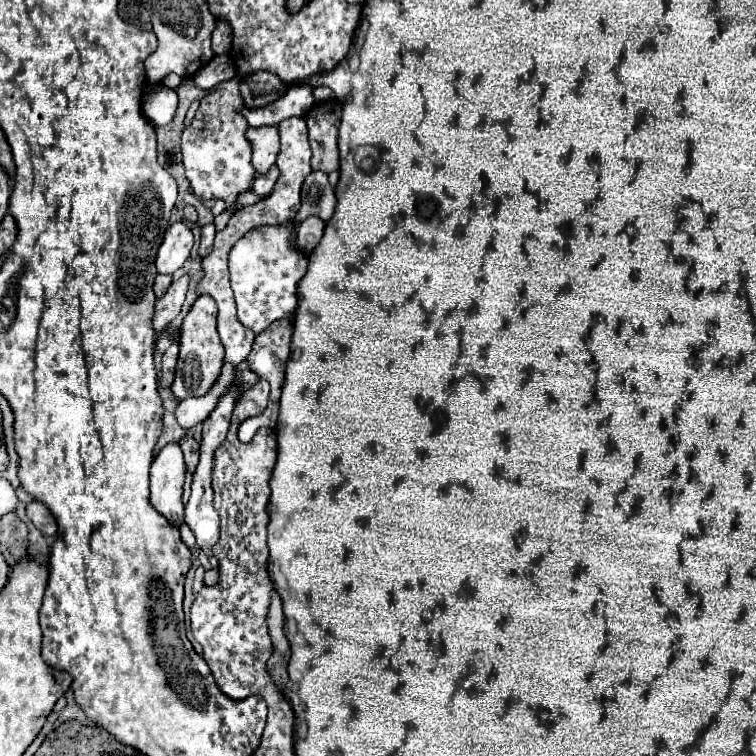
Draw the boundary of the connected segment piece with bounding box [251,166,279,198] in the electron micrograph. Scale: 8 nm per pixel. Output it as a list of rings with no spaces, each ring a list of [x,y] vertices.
[[[273,166],[267,174],[263,174],[263,176],[255,176],[255,180],[253,180],[253,184],[251,184],[251,192],[255,192],[255,194],[261,196],[261,198],[267,196],[267,194],[273,190],[277,178],[279,178],[279,168]]]

